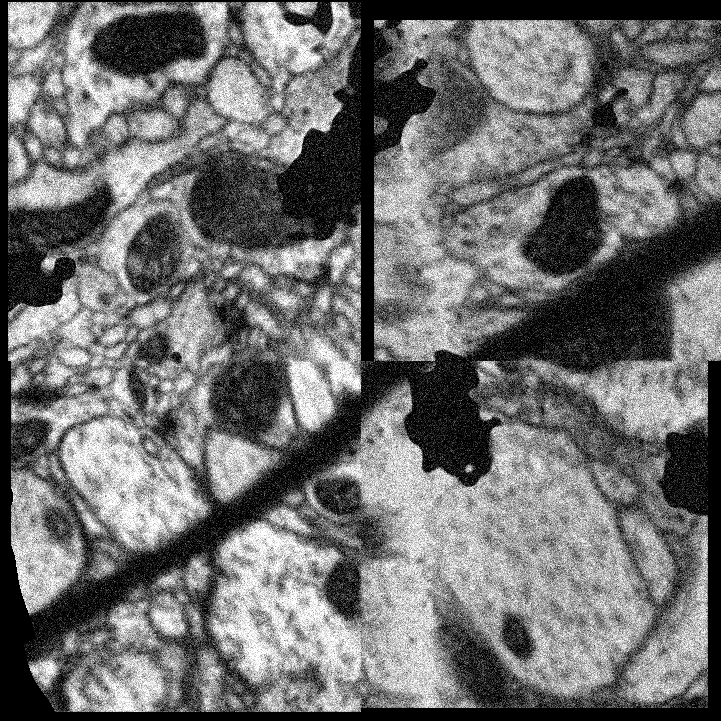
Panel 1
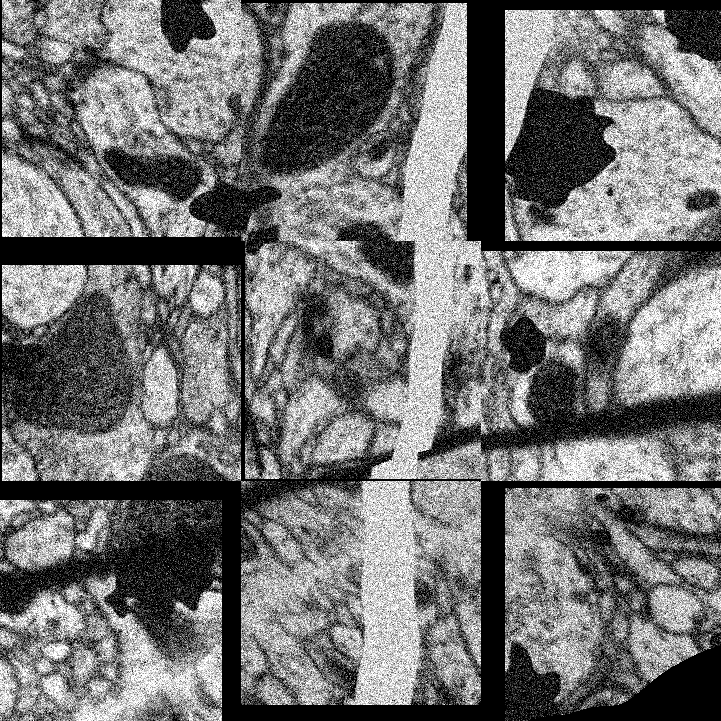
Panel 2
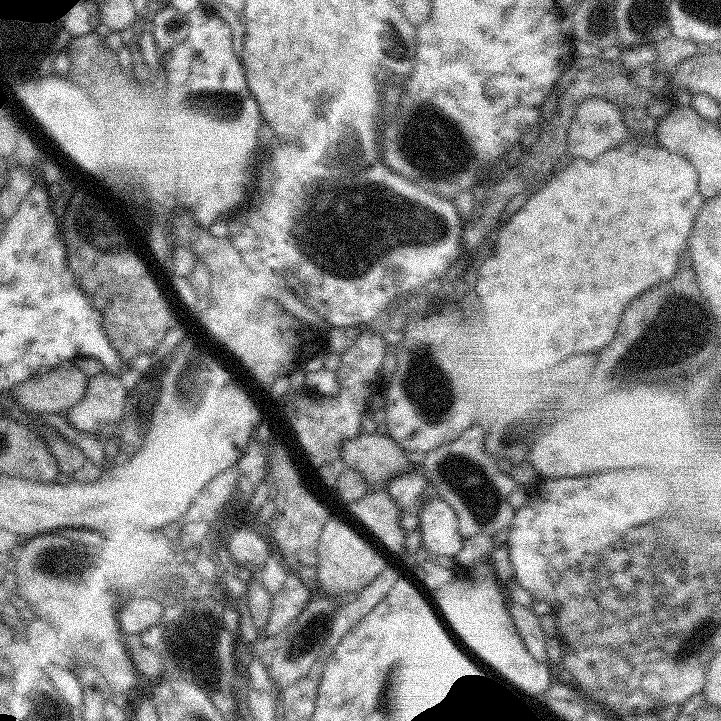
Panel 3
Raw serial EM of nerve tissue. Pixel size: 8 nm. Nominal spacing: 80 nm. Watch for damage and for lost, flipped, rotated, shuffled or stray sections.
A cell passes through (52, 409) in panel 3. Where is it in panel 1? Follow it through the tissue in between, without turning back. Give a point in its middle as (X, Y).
(234, 94)

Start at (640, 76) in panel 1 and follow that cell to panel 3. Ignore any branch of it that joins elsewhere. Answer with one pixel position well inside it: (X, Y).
(115, 12)

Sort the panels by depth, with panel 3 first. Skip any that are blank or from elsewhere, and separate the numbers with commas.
3, 2, 1

